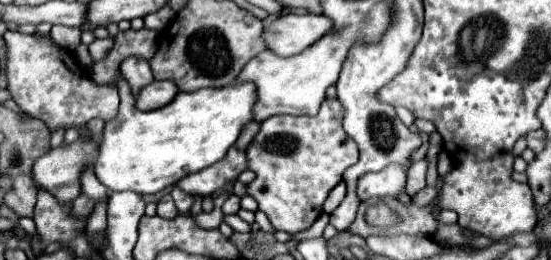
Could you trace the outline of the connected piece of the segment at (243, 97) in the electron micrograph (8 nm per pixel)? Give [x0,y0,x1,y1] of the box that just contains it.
[95,79,257,195]

